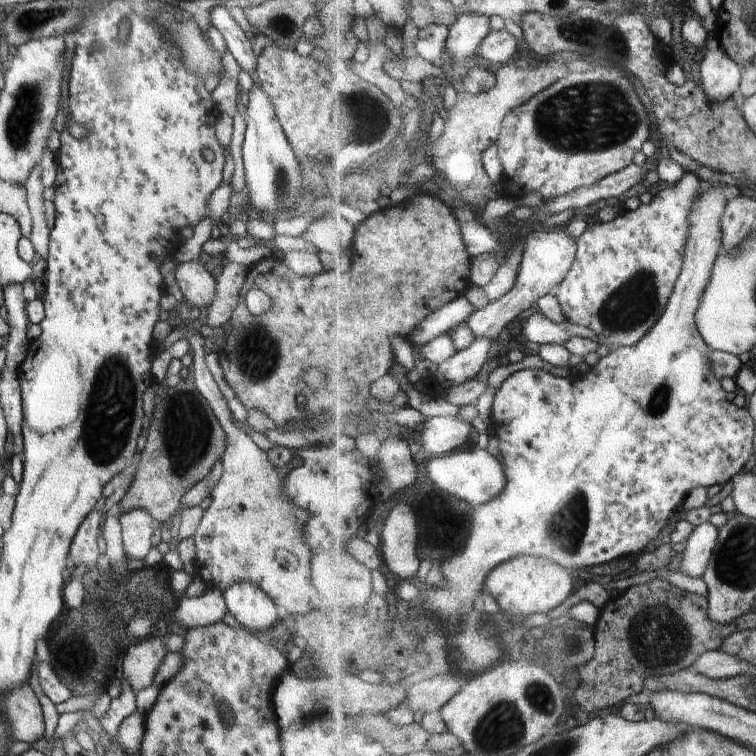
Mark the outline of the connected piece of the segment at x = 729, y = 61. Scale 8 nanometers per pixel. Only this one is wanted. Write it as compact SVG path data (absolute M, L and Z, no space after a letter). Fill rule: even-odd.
M710 33L710 40L705 48L705 57L701 65L701 80L714 104L726 104L732 96L741 90L742 70L734 58L722 48L718 33Z

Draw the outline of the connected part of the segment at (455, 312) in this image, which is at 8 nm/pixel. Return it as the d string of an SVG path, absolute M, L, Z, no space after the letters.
M464 297L456 299L449 305L446 305L444 309L439 308L426 322L422 322L422 326L414 332L410 339L416 346L416 350L418 350L424 344L428 344L430 340L434 340L440 335L446 334L450 330L454 330L454 328L458 328L460 324L467 322L466 320L474 312L478 312L478 309L468 299Z

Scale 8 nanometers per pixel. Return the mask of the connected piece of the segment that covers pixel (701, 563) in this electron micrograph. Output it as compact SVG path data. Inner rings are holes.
M707 522L698 525L689 536L682 554L682 572L693 577L704 577L719 538L720 528L714 524Z

